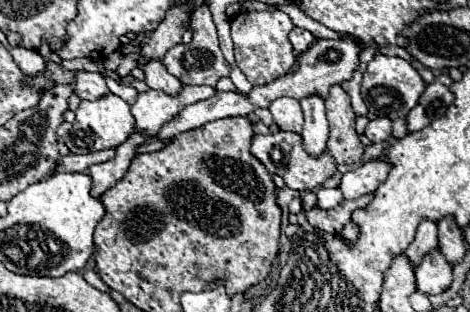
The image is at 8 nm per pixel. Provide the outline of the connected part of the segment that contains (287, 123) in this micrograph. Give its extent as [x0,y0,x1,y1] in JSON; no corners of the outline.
[270,96,304,132]

